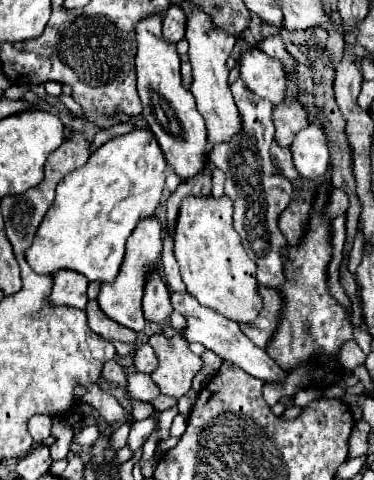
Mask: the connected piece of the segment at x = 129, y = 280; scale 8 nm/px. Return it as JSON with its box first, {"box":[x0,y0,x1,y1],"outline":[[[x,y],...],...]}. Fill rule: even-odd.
{"box":[97,216,161,332],"outline":[[[149,216],[145,220],[139,220],[135,230],[127,238],[125,258],[121,262],[117,278],[111,284],[101,282],[101,290],[97,296],[101,310],[111,320],[131,328],[133,332],[143,332],[143,328],[145,328],[145,318],[141,314],[141,298],[143,298],[143,290],[145,290],[145,282],[147,282],[149,274],[161,266],[159,256],[161,256],[161,222],[157,216]]]}

